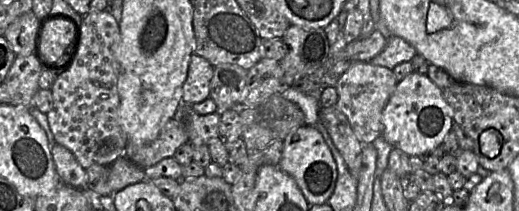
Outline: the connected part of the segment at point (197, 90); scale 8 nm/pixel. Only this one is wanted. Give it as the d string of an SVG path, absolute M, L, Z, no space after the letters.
M191 56L188 75L183 85L182 101L193 105L201 103L210 96L210 82L214 67L203 57Z

